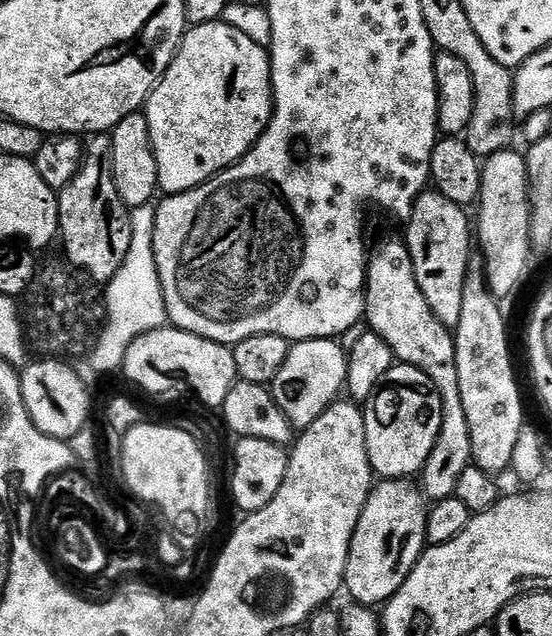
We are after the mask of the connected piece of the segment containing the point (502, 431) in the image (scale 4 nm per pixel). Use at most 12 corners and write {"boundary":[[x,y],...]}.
{"boundary":[[471,260],[456,326],[470,455],[507,472],[524,424],[510,337]]}

